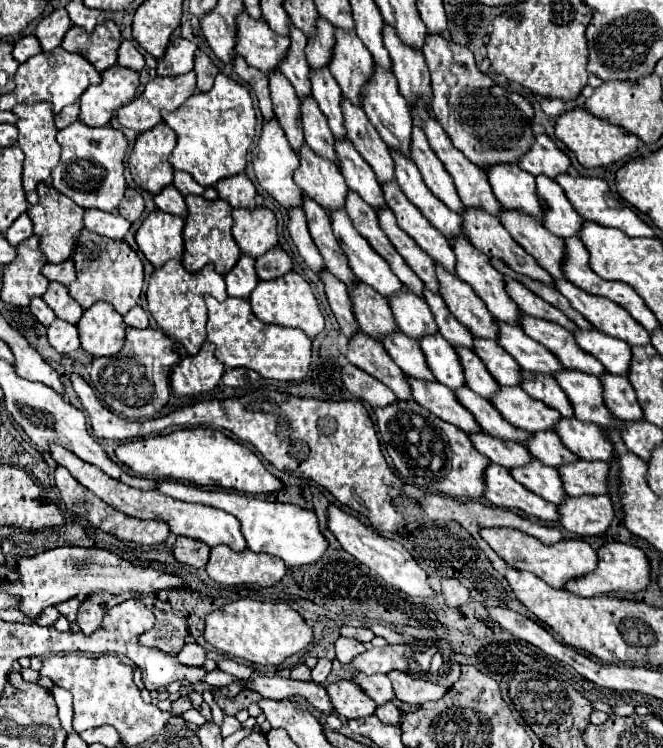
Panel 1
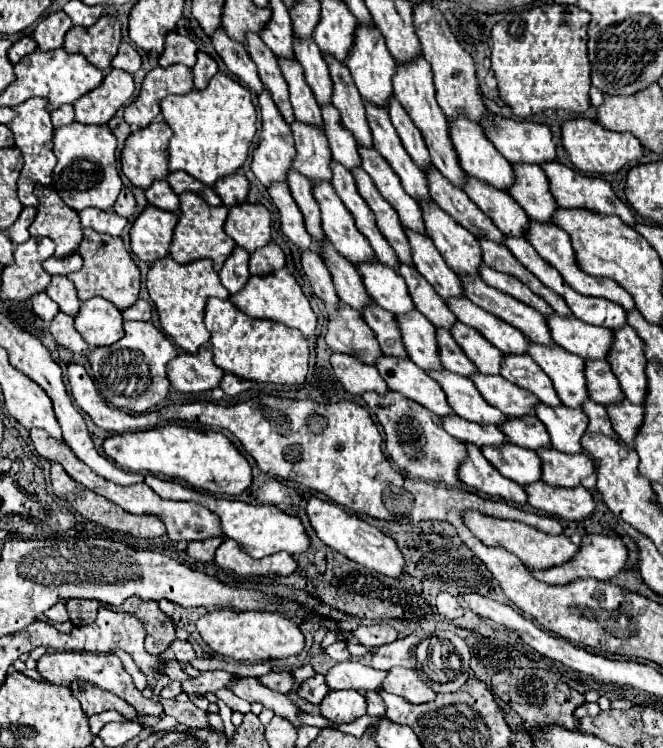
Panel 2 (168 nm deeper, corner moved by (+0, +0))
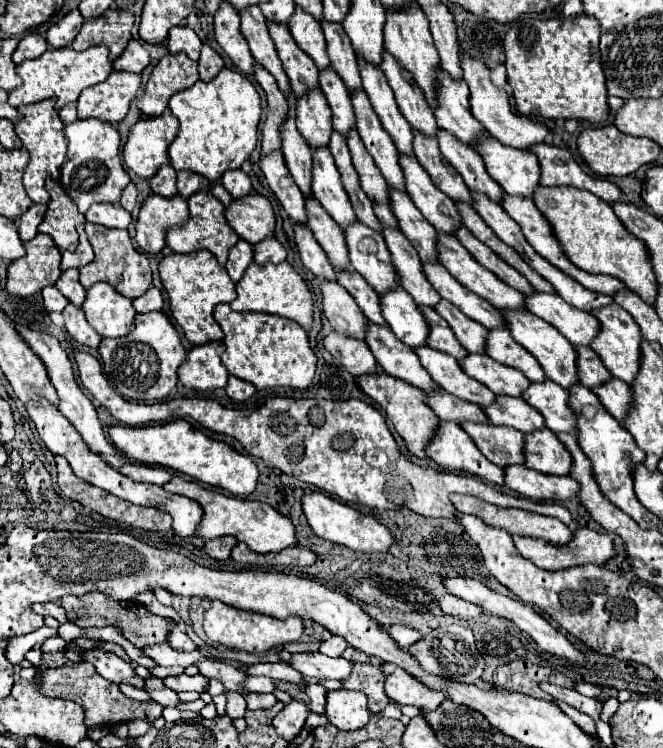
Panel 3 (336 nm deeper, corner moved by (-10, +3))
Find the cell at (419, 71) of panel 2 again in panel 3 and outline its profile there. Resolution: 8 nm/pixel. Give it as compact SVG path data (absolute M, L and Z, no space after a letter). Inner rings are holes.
M414 1L410 9L398 9L398 11L386 9L384 37L386 37L386 49L398 59L398 63L404 69L408 69L414 75L414 81L424 91L430 107L436 107L436 65L440 63L440 57L436 53L436 47L434 47L434 41L428 29L428 21L420 5Z

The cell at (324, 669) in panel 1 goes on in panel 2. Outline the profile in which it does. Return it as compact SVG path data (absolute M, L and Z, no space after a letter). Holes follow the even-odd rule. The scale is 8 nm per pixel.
M314 674L312 678L308 678L308 680L304 680L304 682L300 684L298 694L300 694L302 698L306 698L308 702L312 702L312 704L320 704L328 690L330 690L330 688L328 688L328 684L326 684L326 680L324 680L324 674Z

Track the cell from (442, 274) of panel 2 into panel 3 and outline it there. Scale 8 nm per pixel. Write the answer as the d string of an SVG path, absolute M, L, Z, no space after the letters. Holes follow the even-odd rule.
M388 187L388 199L390 209L398 221L398 229L404 233L404 237L412 243L412 247L418 251L420 259L438 263L436 257L436 229L418 213L418 207L410 201L408 193Z

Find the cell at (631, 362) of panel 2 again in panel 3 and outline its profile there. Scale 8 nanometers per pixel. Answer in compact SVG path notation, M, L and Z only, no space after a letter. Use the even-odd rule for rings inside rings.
M620 305L592 309L590 313L600 323L598 337L594 337L594 343L590 343L590 349L594 349L594 353L598 353L598 357L602 357L602 363L606 365L606 369L610 369L610 373L614 377L618 377L626 383L632 383L632 379L638 373L638 351L640 351L640 341L642 341L636 321L632 321L630 313L626 313Z

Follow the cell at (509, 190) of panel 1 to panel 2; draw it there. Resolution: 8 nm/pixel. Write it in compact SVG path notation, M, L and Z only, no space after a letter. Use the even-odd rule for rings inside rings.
M460 116L456 120L456 124L450 124L450 138L452 138L452 144L456 148L456 154L458 154L458 160L460 160L460 166L464 168L466 174L470 174L472 178L478 178L498 190L504 190L508 192L514 184L514 168L512 164L494 148L494 144L486 138L486 134L482 132L482 128L472 122L472 120L464 120L464 116Z

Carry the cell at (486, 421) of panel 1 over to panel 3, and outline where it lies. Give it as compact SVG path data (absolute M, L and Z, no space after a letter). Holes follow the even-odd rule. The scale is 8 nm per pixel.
M428 345L414 349L414 353L418 355L422 367L430 373L432 381L444 391L456 395L458 399L476 403L480 407L486 407L494 401L496 395L490 393L490 389L486 389L482 383L474 381L472 377L466 377L466 373L460 369L454 357L442 351L430 349Z

